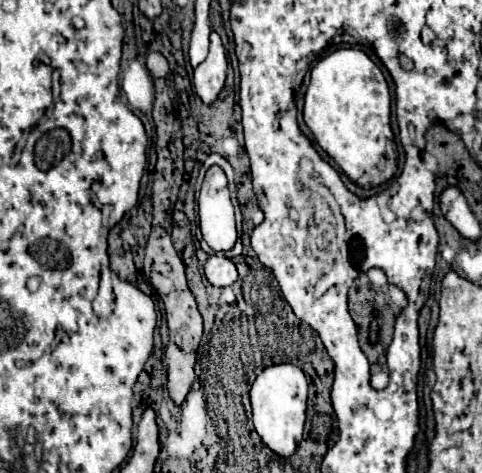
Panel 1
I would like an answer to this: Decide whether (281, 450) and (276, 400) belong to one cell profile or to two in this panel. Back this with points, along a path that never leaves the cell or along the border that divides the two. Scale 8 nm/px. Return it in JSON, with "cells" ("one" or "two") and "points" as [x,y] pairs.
{"cells":"one","points":[[278,425]]}

